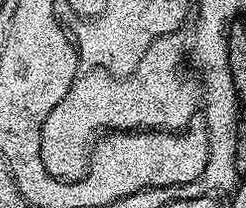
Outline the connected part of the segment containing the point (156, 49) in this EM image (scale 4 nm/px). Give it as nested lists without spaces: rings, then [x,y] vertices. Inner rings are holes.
[[[184,26],[171,30],[169,38],[163,38],[142,52],[139,61],[128,74],[119,75],[103,64],[79,64],[77,74],[73,78],[73,86],[65,97],[60,97],[57,106],[53,106],[50,114],[45,114],[40,123],[41,145],[39,156],[44,175],[57,178],[63,183],[77,182],[86,174],[88,161],[91,159],[93,141],[104,130],[162,130],[178,132],[187,127],[201,104],[201,92],[189,77],[183,73],[185,68],[185,40],[183,44]]]

